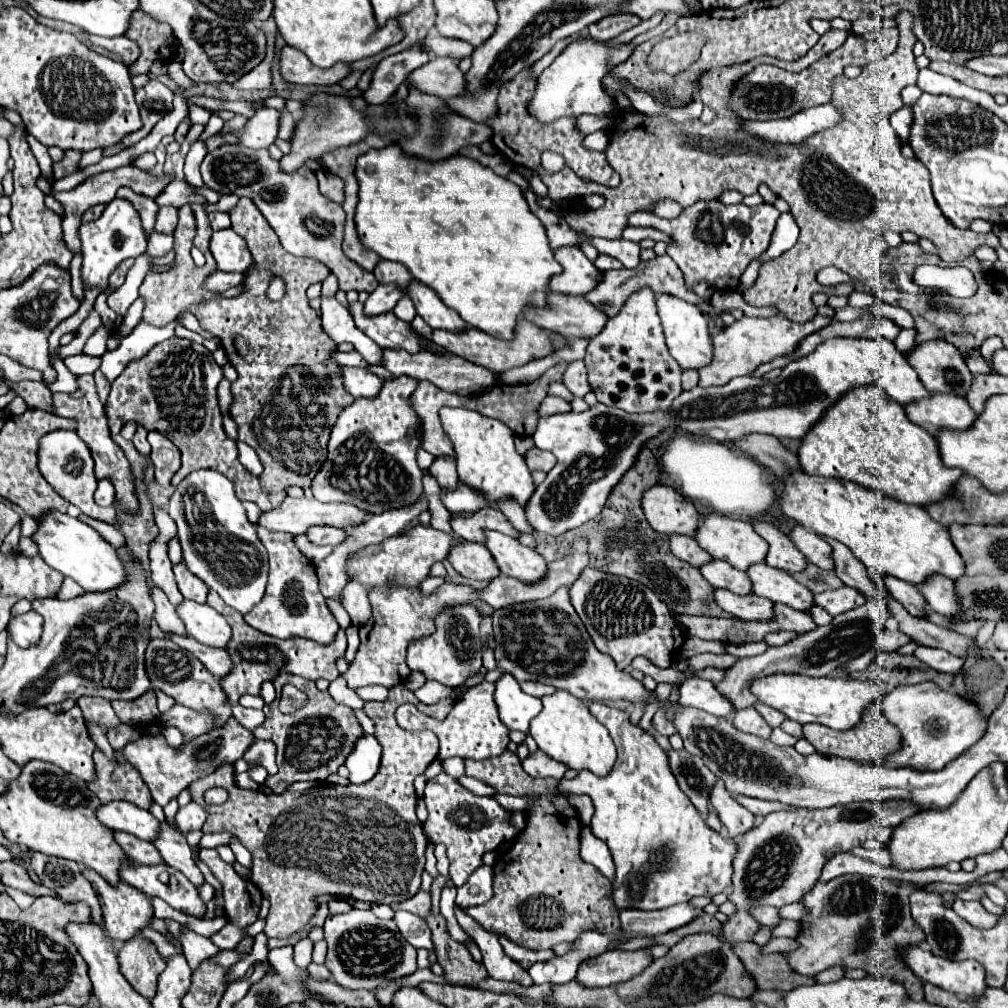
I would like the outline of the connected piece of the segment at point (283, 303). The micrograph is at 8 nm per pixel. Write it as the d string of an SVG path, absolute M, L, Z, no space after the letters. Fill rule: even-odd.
M239 198L237 206L233 208L233 214L237 214L237 216L233 216L235 232L241 232L241 236L247 240L249 250L255 260L255 266L251 266L249 276L245 280L247 292L237 298L223 298L221 294L209 292L203 288L203 282L215 270L215 264L205 264L203 268L197 268L193 264L191 248L193 248L193 238L195 238L195 218L193 218L193 212L187 214L187 206L183 206L183 208L179 208L179 224L175 228L175 252L177 252L175 266L163 274L149 272L141 286L141 296L145 298L143 322L155 324L155 326L165 326L177 314L181 314L185 310L185 312L191 312L201 322L201 328L209 330L211 334L215 334L221 340L229 362L233 364L233 368L239 374L237 380L231 384L231 390L235 396L235 402L231 406L231 418L239 426L239 440L249 444L257 452L259 460L263 462L265 470L259 478L261 478L261 484L265 484L265 490L269 490L269 500L271 500L273 508L277 508L283 502L283 498L287 496L289 486L301 486L301 488L311 486L313 478L317 476L317 472L321 470L321 464L327 458L327 440L329 440L329 434L331 434L331 428L333 428L337 416L343 408L353 404L355 398L343 386L343 376L341 376L339 364L331 360L331 354L337 350L337 344L323 332L321 316L309 306L309 298L305 296L305 292L311 284L323 282L329 276L329 268L315 258L297 258L297 256L285 252L285 248L279 244L277 234L273 232L273 228L269 228L269 222L257 212L257 208L253 208L253 202L249 198ZM275 276L279 276L285 282L285 296L279 302L273 302L267 298L269 282ZM303 426L309 426L311 430L321 434L321 442L315 442L313 466L311 466L311 460L303 462L301 460L303 456L299 454L299 448L303 446L303 440L305 440L299 432L299 430L305 430Z

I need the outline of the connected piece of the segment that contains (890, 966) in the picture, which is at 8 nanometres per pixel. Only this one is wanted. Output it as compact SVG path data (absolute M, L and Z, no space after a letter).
M847 874L825 884L817 882L805 896L807 916L801 918L801 932L795 938L799 948L783 952L793 972L815 976L831 966L861 968L867 974L883 974L905 986L913 1000L923 1000L923 980L901 960L903 948L919 946L925 940L909 912L909 894L921 888L911 882Z

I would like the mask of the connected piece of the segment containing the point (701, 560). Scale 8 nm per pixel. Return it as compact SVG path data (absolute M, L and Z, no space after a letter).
M671 536L669 542L671 542L671 552L673 552L677 558L689 562L689 564L695 566L695 568L701 568L701 566L705 566L707 562L713 560L711 554L705 552L705 550L697 544L697 540L691 538L691 536Z

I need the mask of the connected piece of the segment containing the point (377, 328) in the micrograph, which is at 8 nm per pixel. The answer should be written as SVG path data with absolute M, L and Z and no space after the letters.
M361 302L349 304L349 312L355 320L355 326L367 334L371 340L375 340L383 350L385 348L403 348L407 352L421 352L419 336L411 330L411 326L399 318L395 318L393 312L379 314L379 316L367 316L363 312Z

